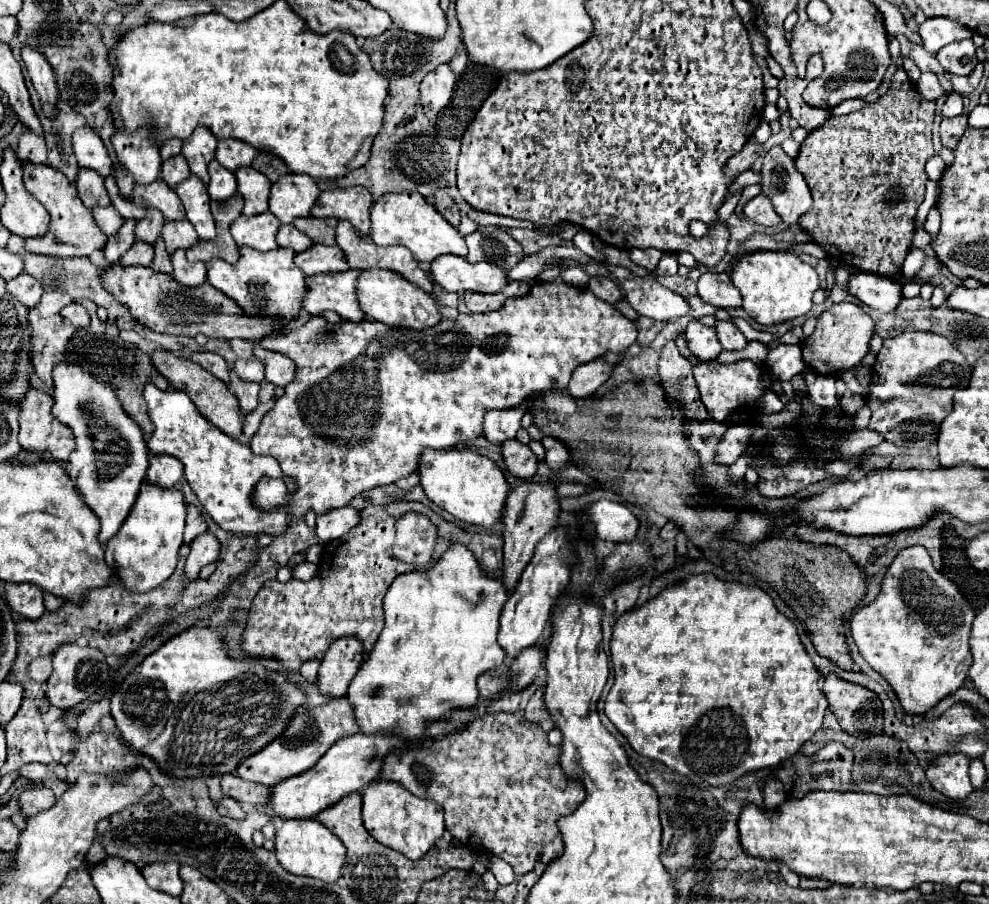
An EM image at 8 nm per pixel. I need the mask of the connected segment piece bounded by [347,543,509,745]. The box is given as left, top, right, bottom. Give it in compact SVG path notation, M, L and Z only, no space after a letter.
M459 543L449 545L431 569L399 575L385 595L385 627L347 693L361 731L379 733L395 729L395 733L415 745L427 721L437 721L451 709L473 705L479 697L475 685L477 677L487 669L503 665L505 659L505 651L497 643L497 631L499 613L507 597L505 585L499 579L491 579L481 569L475 555Z

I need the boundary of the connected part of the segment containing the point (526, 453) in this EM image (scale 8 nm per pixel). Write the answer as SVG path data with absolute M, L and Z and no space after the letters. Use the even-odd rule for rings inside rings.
M511 439L511 441L505 441L501 445L501 449L503 449L505 467L511 475L515 475L519 479L531 479L535 475L539 461L527 445L519 443L517 439Z

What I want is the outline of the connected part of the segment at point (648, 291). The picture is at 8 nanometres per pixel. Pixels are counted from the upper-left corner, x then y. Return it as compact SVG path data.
M607 263L610 274L621 283L627 303L639 313L653 321L671 321L689 313L689 305L677 293L659 285L655 277L633 277L627 268Z

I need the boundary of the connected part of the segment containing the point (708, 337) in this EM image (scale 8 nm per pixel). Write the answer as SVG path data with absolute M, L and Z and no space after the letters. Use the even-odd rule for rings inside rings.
M691 321L685 331L687 345L693 355L697 355L701 361L713 361L721 353L721 343L717 339L717 333L713 327L707 327L699 321Z

